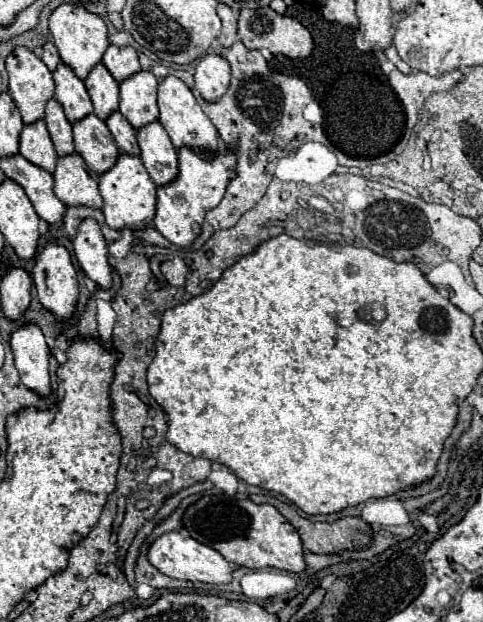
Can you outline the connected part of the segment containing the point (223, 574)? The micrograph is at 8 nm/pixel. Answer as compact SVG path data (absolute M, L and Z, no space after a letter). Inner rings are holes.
M168 532L154 540L154 544L148 548L148 560L152 566L156 566L162 574L176 578L176 580L190 580L190 582L206 582L206 584L224 584L232 580L232 564L224 560L222 554L218 554L214 548L196 542L194 538L182 536L180 532Z

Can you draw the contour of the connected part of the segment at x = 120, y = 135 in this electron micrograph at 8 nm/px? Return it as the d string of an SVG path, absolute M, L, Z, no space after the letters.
M118 110L106 118L106 124L116 140L116 146L122 152L128 152L128 154L140 152L138 144L136 144L136 130L130 126L130 122L126 122L126 118L122 118L122 114Z

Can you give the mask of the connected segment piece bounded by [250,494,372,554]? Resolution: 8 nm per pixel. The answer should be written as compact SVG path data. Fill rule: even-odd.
M250 494L250 500L256 502L256 504L262 504L262 502L272 504L272 506L298 530L298 534L300 534L300 538L302 538L302 544L304 544L304 550L314 552L314 554L334 554L334 552L344 550L344 548L366 548L366 546L370 544L370 540L372 540L372 530L370 530L370 526L368 526L364 520L360 520L360 518L348 516L348 518L340 518L340 520L334 520L334 522L310 522L310 520L302 518L302 516L298 514L298 510L294 510L290 504L278 500L276 496Z

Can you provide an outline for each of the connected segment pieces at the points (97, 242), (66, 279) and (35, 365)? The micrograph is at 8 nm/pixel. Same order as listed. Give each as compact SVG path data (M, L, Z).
M86 218L86 222L80 222L78 234L74 238L74 252L80 268L100 288L112 286L112 268L108 264L108 244L102 236L98 222L94 222L92 218Z
M48 242L34 260L32 278L40 302L58 318L68 318L78 300L78 280L70 252L56 242Z
M28 322L22 328L12 332L10 346L12 346L14 364L20 372L22 384L42 396L48 396L50 394L50 374L48 374L50 350L42 330L34 322Z

